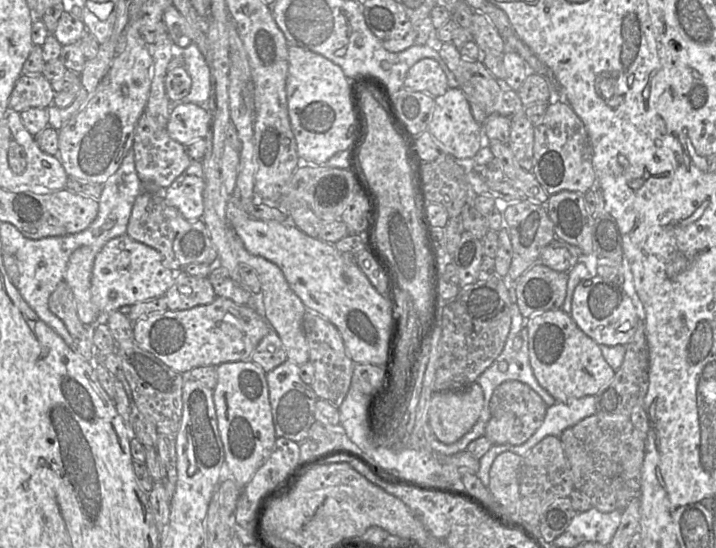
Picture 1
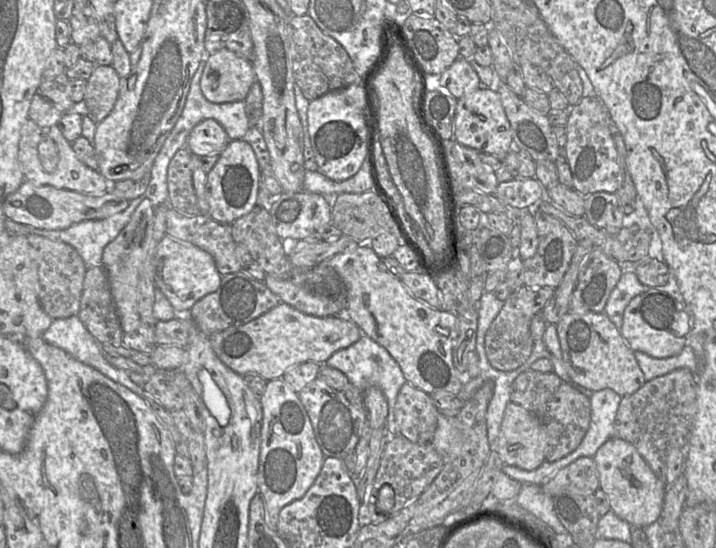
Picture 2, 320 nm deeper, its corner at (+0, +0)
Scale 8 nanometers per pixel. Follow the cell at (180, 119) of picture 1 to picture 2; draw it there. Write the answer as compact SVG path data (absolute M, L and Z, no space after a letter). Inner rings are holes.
M205 119L190 132L186 147L194 155L201 157L221 153L230 139L224 128L214 119Z

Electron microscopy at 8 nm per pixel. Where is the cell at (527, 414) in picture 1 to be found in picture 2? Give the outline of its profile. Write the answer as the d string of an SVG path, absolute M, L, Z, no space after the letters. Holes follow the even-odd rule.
M529 369L513 382L511 402L534 413L547 431L546 461L554 462L573 452L583 440L591 417L590 399L552 372Z

